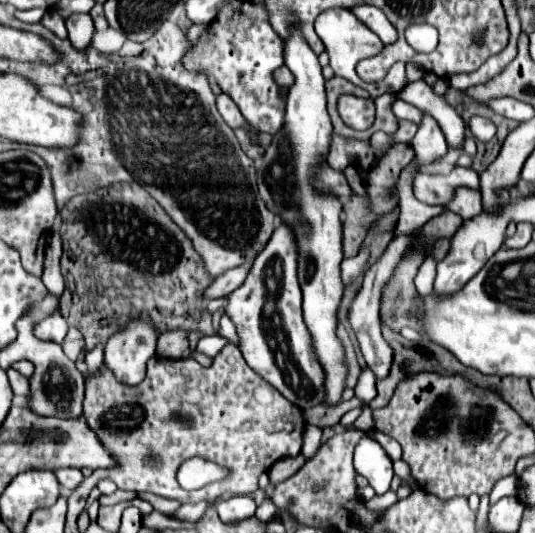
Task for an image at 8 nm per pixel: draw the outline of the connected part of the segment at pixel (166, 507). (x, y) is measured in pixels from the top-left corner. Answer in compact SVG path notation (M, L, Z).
M140 492L138 496L144 498L144 500L148 500L154 506L154 510L158 510L162 514L172 514L180 506L180 502L176 502L176 500L170 500L170 498L158 496L158 494L150 494L150 492Z

